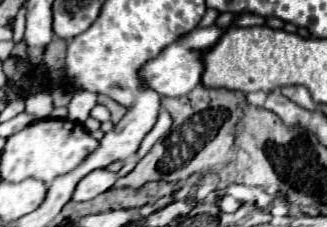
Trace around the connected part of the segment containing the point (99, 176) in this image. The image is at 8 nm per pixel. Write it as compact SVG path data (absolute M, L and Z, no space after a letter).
M95 170L91 174L87 174L81 182L79 182L79 188L75 188L75 196L73 200L75 202L87 202L87 200L93 200L95 196L107 192L109 188L113 188L117 182L117 174L115 172L109 172L109 170Z

